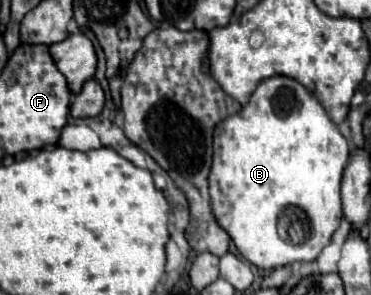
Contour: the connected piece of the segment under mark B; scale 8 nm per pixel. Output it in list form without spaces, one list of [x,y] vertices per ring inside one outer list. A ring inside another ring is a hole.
[[[275,75],[257,85],[241,111],[219,123],[213,133],[213,167],[209,175],[211,211],[229,233],[237,251],[259,269],[295,261],[313,261],[341,223],[341,177],[349,161],[349,143],[327,117],[321,103],[301,83]]]

